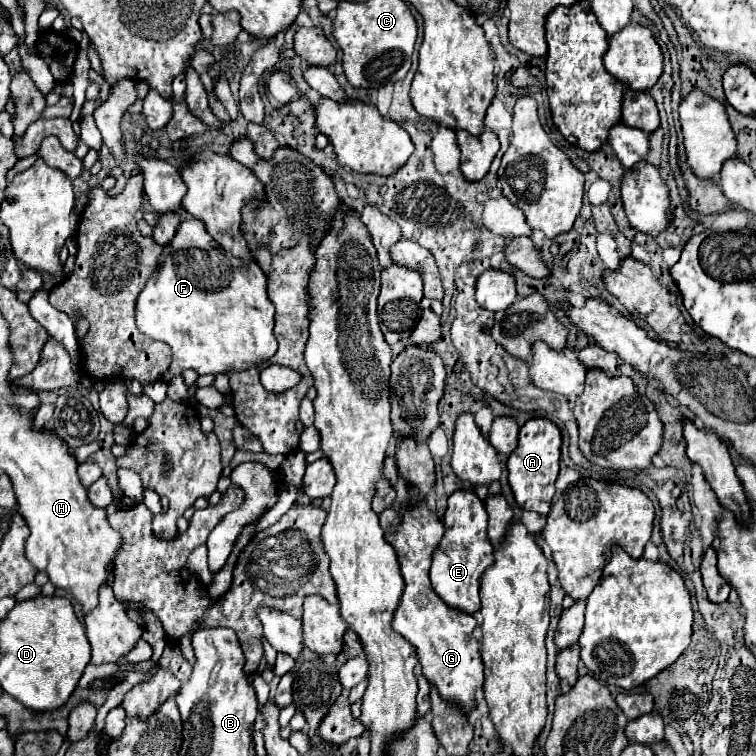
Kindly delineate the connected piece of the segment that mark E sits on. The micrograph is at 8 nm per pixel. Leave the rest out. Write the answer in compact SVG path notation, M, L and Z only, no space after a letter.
M458 489L448 497L448 509L444 513L444 539L436 549L430 581L440 599L454 609L464 613L476 613L480 609L480 577L484 569L494 561L492 543L486 533L488 515L480 497L470 489Z

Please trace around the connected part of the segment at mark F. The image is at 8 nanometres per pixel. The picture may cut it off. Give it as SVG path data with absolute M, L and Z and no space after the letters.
M188 219L188 221L180 223L172 243L164 247L164 251L160 255L160 269L158 269L156 277L146 283L146 287L142 289L142 293L138 297L138 303L136 303L136 325L150 339L164 341L164 343L168 343L172 347L174 361L172 361L170 369L164 375L166 381L170 381L172 377L180 375L184 369L194 369L198 375L218 375L218 373L230 373L230 371L246 371L250 367L260 365L262 361L270 359L276 353L276 349L278 349L278 343L276 343L276 337L274 337L274 331L272 331L274 329L274 305L272 305L272 301L268 299L268 293L266 293L266 275L262 273L262 269L258 267L258 263L254 259L238 259L234 255L228 255L220 247L216 247L214 239L208 235L204 223L200 223L198 219Z

